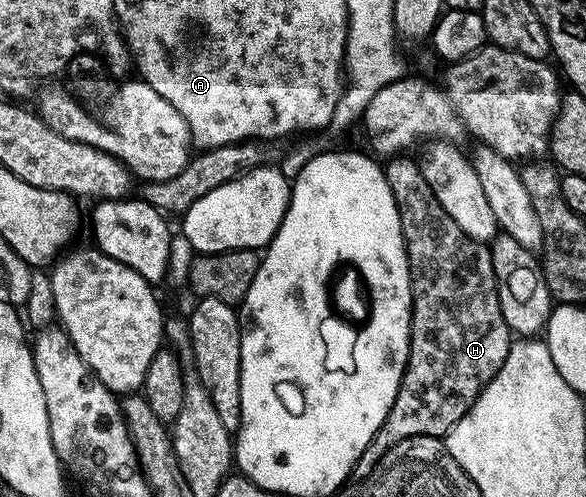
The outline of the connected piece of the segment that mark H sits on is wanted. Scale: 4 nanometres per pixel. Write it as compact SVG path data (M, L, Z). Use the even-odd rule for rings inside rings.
M407 156L388 157L391 159L385 162L383 175L399 213L403 246L407 250L411 273L411 347L391 411L355 465L353 474L359 480L370 478L377 464L384 461L387 453L401 444L401 440L415 436L446 436L455 427L457 420L469 412L480 391L498 372L501 364L505 364L505 356L513 341L511 329L505 324L505 316L501 312L499 285L493 272L490 249L469 237L461 224L457 224L457 220L453 220L453 216L441 208L441 200L433 196L433 188L429 188L418 161L403 157Z

